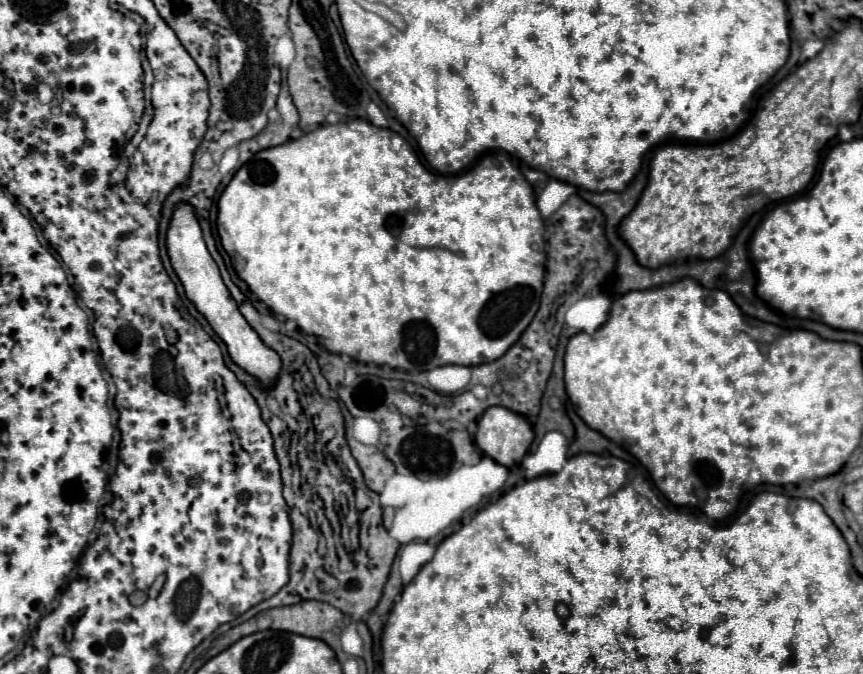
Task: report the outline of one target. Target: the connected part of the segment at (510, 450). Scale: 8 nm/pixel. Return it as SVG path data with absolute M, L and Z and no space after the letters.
M488 407L478 419L476 445L508 469L524 459L532 439L534 431L528 419L506 407Z

